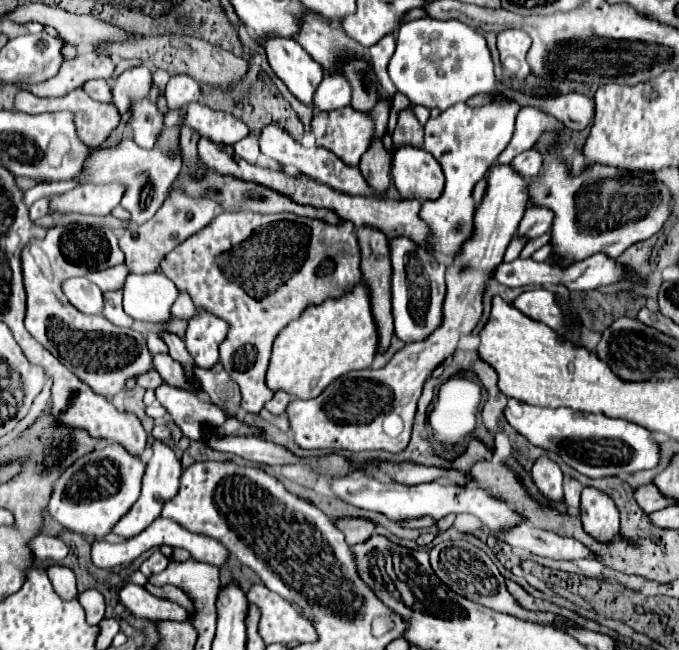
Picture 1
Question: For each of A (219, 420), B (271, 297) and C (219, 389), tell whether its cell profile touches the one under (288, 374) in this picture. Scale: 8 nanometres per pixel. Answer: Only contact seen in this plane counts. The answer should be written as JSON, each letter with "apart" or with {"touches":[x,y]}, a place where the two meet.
{"A":"apart","B":{"touches":[287,326]},"C":"apart"}

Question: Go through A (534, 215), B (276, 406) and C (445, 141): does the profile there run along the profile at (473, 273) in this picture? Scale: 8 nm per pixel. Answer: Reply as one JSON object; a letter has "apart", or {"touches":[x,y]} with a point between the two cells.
{"A":{"touches":[521,219]},"B":{"touches":[288,405]},"C":{"touches":[472,231]}}

